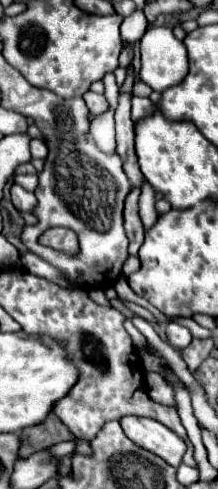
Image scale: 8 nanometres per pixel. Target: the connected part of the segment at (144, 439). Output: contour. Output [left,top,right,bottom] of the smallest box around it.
[121,416,187,468]

